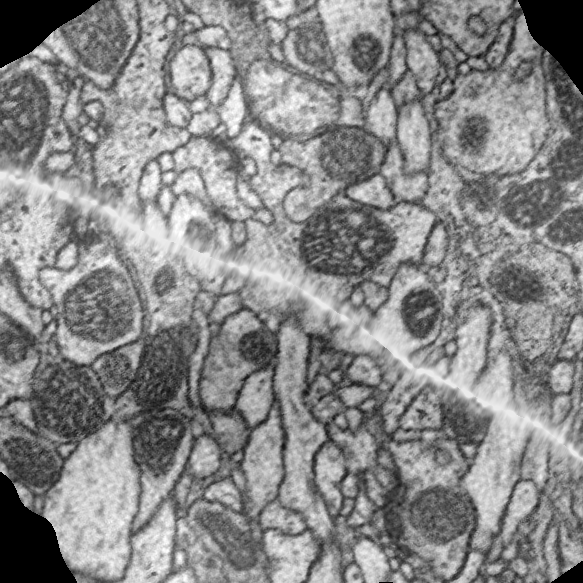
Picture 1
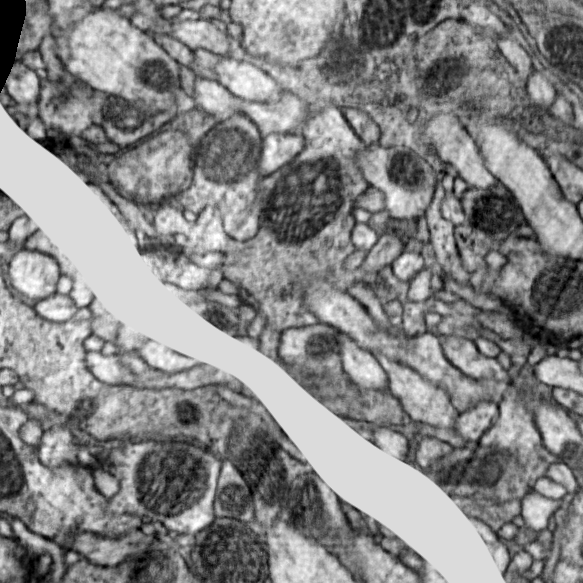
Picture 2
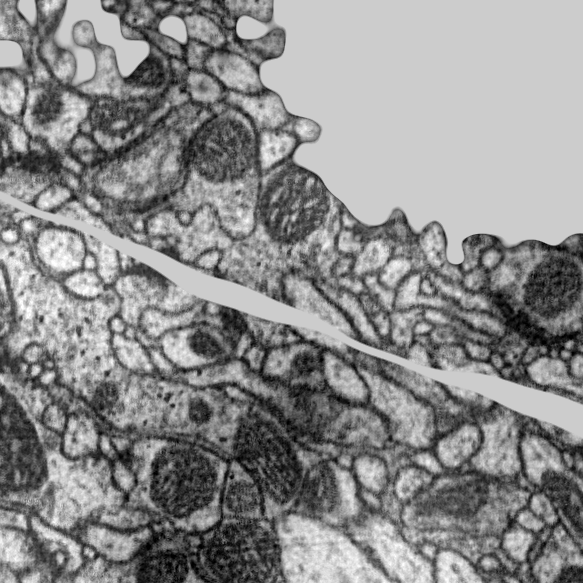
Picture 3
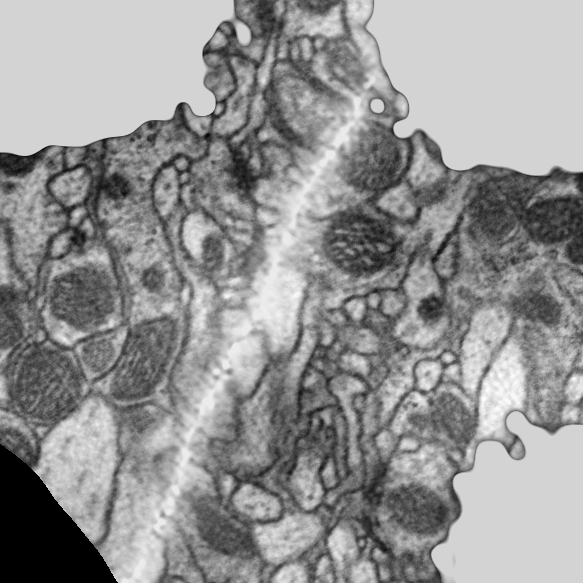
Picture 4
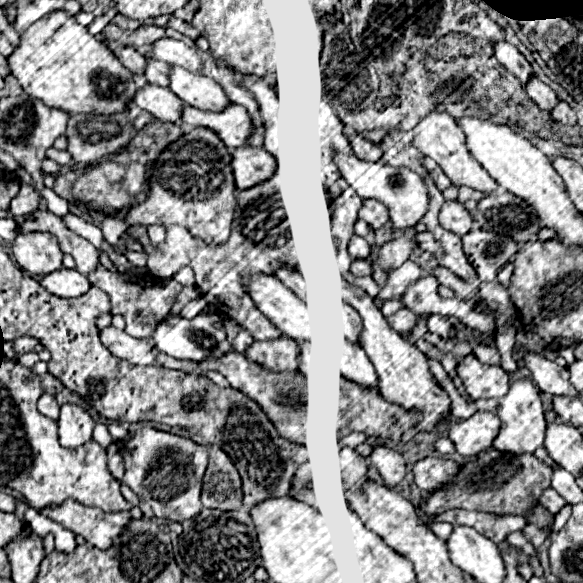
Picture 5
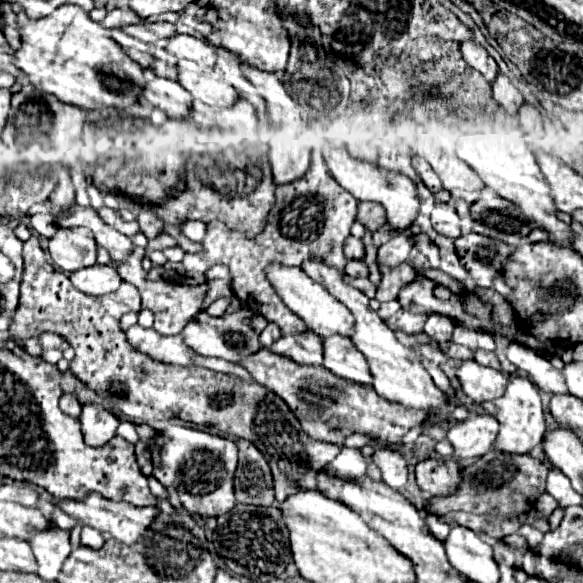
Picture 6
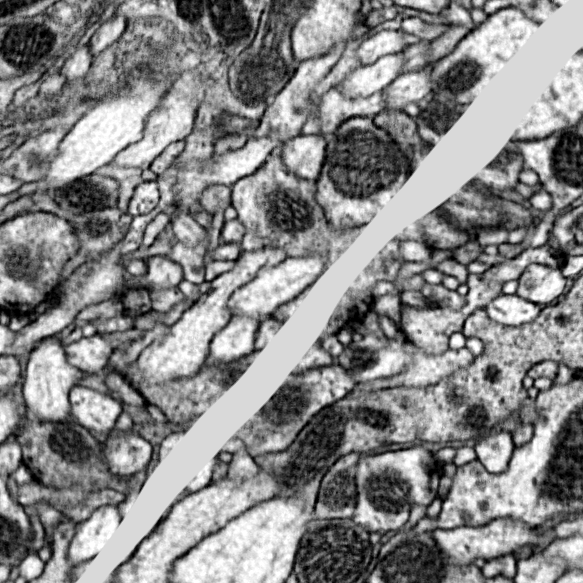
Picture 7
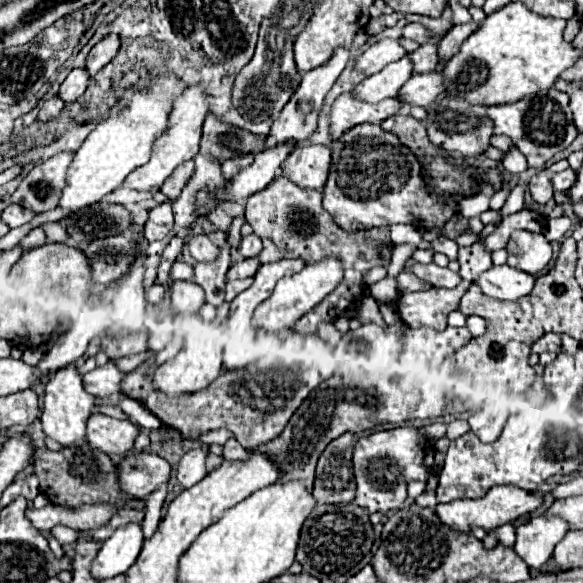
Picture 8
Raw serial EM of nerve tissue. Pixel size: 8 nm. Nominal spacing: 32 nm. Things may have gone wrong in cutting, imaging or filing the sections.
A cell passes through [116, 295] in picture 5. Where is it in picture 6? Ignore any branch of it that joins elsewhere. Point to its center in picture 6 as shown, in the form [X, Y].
[174, 305]

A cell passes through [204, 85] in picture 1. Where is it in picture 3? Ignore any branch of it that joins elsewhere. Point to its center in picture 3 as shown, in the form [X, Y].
[64, 251]

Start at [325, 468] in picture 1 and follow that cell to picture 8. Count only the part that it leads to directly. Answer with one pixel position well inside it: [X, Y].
[103, 381]

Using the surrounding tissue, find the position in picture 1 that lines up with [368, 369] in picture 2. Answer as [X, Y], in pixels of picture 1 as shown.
[259, 399]

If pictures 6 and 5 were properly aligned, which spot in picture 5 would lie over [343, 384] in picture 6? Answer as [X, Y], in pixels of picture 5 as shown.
[346, 381]

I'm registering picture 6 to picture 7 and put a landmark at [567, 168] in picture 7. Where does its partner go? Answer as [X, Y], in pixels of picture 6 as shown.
[40, 131]

